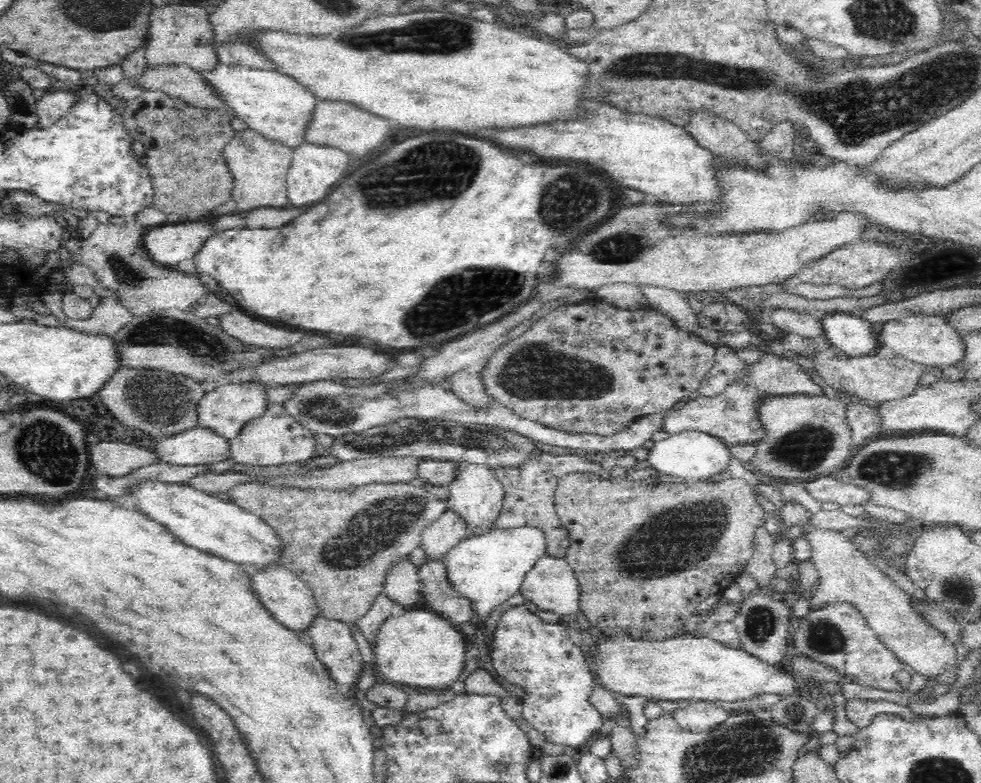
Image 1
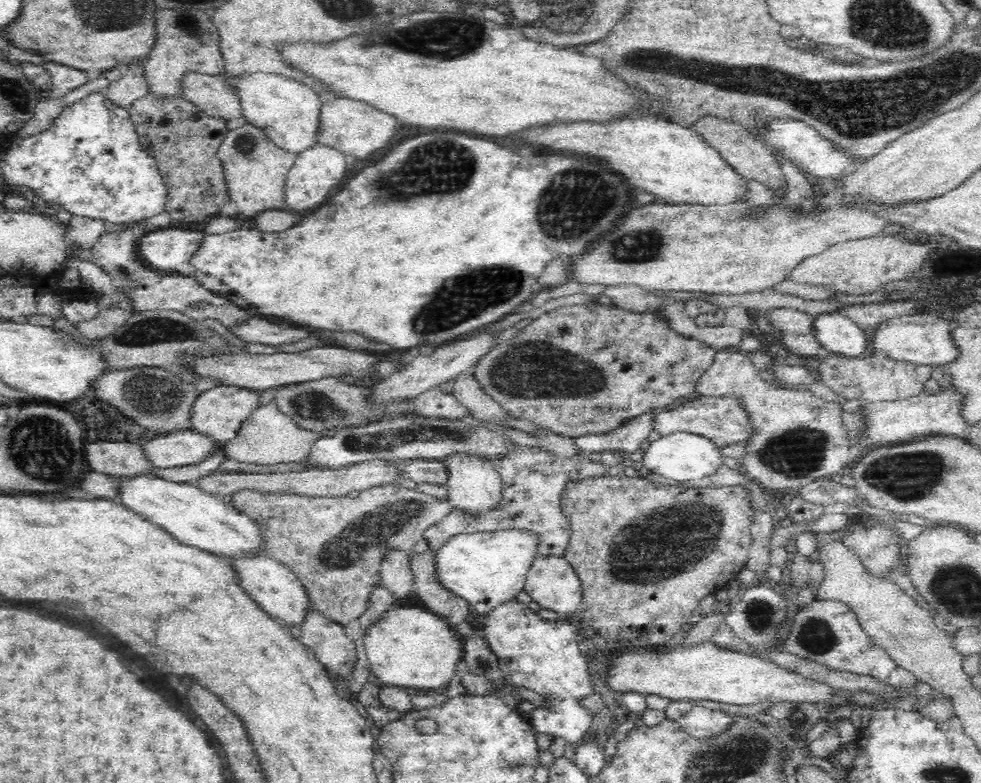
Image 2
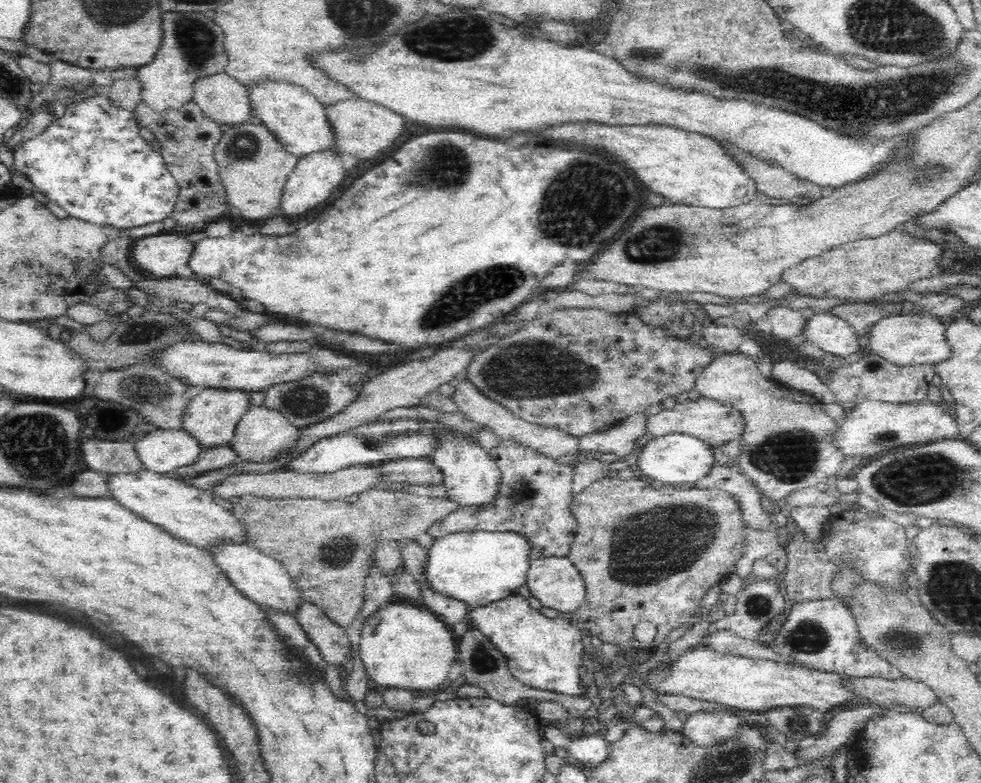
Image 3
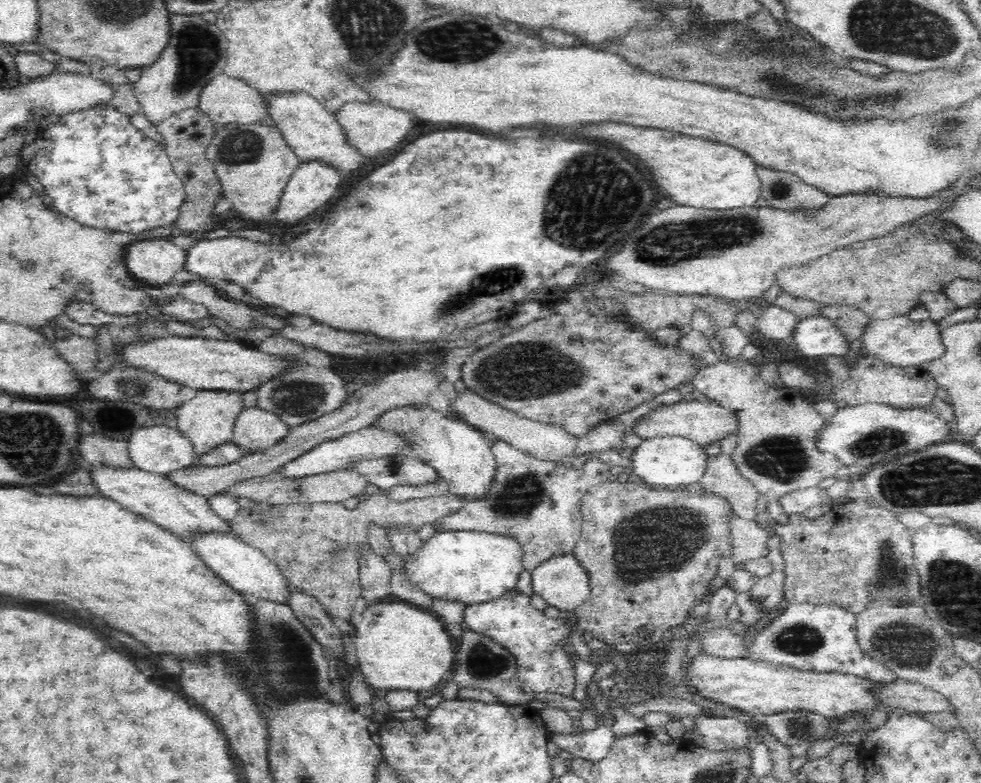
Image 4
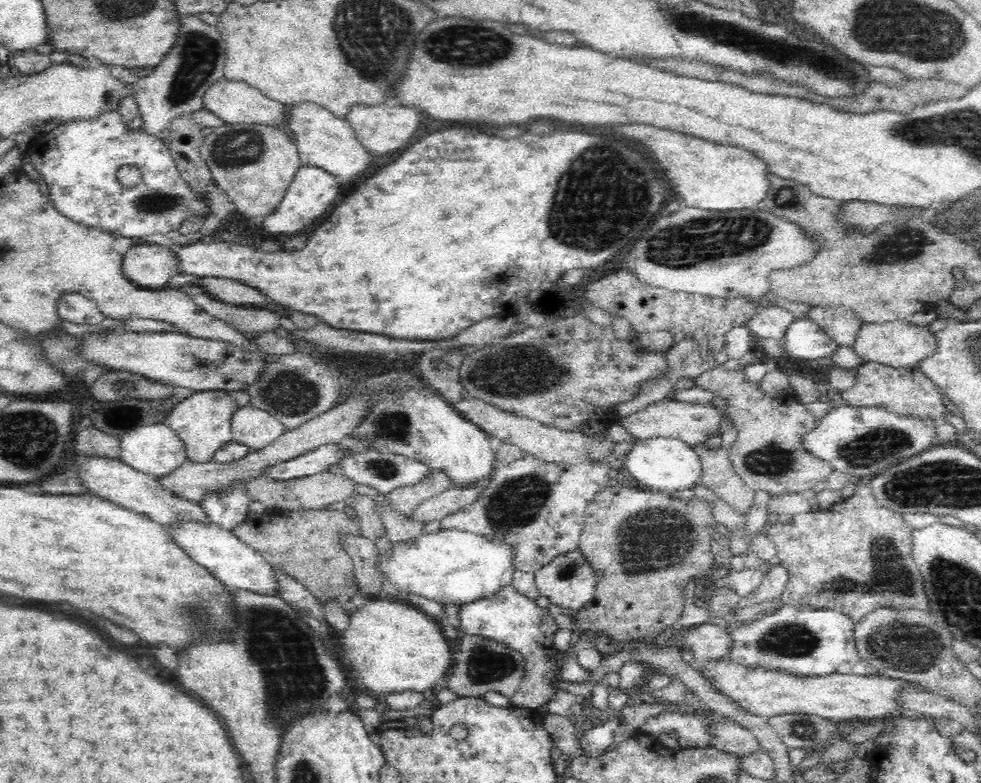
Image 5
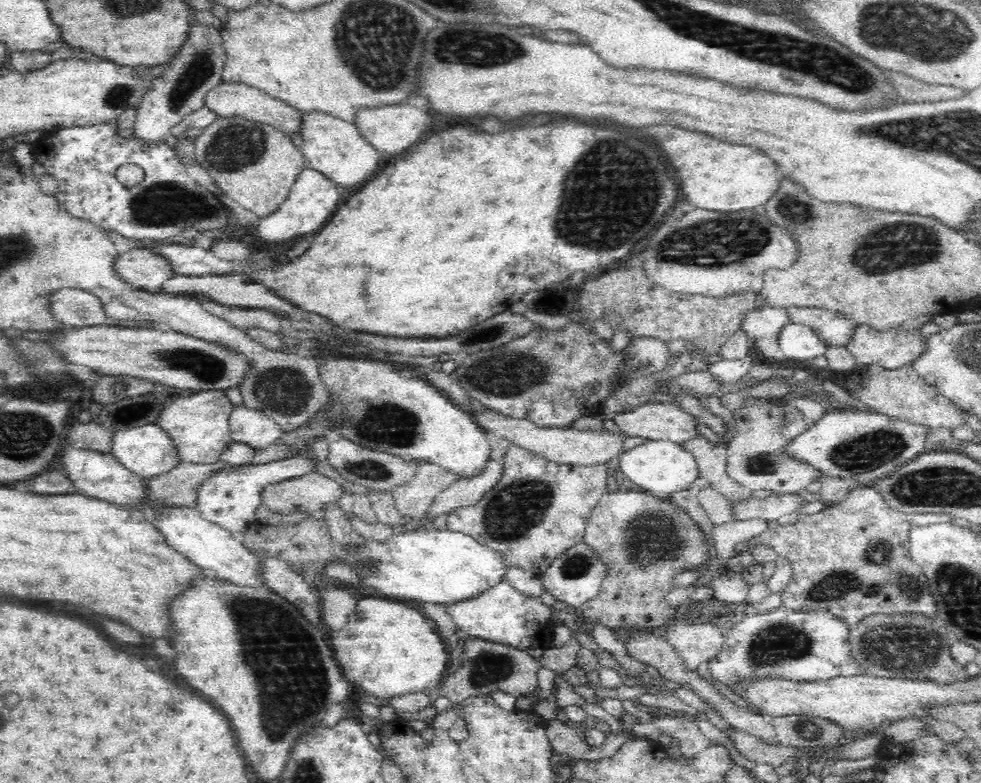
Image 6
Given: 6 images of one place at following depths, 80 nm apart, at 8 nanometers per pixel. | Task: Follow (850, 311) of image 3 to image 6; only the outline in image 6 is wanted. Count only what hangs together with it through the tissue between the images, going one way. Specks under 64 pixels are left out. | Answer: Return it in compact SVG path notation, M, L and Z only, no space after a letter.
M788 307L792 323L806 323L814 327L820 338L828 346L847 346L854 338L858 322L844 314L835 313L826 308Z

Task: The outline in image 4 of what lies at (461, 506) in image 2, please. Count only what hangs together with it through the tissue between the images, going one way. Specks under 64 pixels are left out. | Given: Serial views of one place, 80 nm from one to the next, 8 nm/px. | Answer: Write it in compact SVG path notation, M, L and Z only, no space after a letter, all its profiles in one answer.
M425 403L386 412L374 425L396 429L404 435L404 439L414 441L410 456L434 467L449 486L449 493L459 496L465 503L484 500L486 494L490 492L498 468L495 457L491 447L481 437L481 431L461 418L452 419Z

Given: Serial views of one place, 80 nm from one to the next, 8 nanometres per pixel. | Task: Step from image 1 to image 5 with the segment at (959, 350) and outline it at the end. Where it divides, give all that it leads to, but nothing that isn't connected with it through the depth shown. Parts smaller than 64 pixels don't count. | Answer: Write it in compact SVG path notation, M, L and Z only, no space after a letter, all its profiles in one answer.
M897 319L892 322L866 323L860 328L858 338L852 345L858 358L865 361L876 361L886 366L910 367L930 358L938 352L936 332L927 326L910 324L906 319Z

